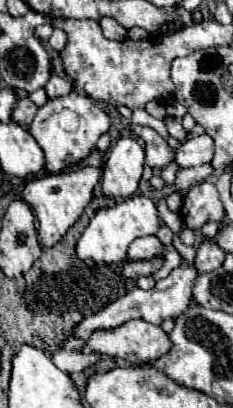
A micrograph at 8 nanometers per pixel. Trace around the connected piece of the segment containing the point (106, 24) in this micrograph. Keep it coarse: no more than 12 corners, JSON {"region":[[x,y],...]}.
{"region":[[103,17],[99,21],[107,39],[125,39],[127,29],[115,19]]}

